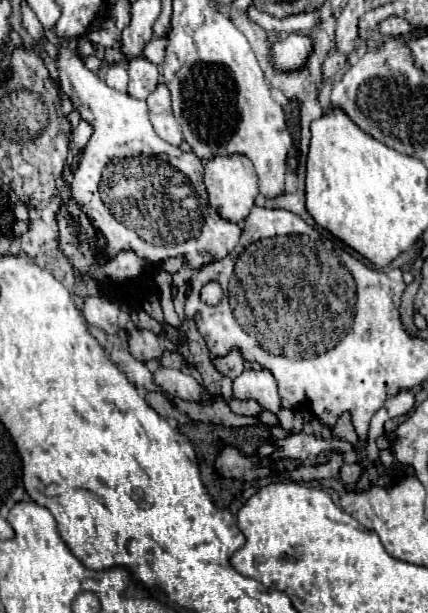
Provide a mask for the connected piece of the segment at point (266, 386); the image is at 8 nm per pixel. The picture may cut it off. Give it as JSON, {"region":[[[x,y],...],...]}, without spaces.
{"region":[[[248,368],[238,378],[234,378],[234,398],[256,400],[264,410],[274,414],[280,412],[280,396],[274,376],[264,368]]]}

